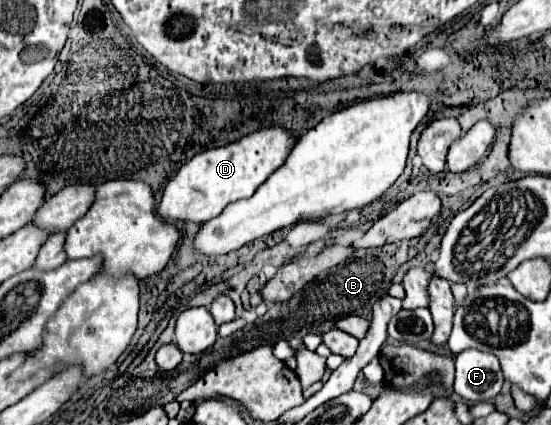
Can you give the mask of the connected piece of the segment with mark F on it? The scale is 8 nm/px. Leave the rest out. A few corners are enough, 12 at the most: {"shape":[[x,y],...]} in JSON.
{"shape":[[466,349],[456,355],[454,391],[488,401],[504,375],[494,355]]}

